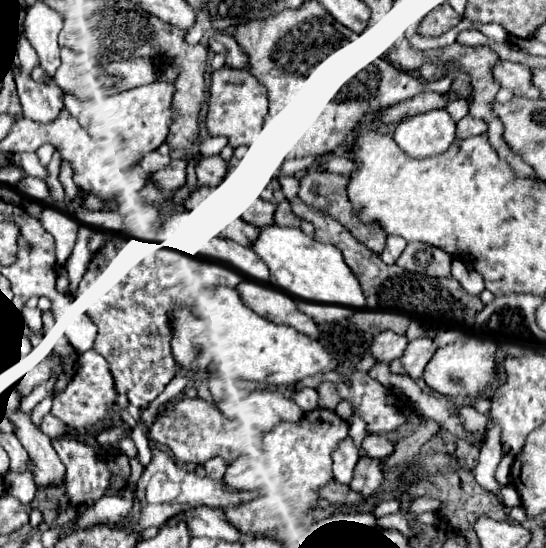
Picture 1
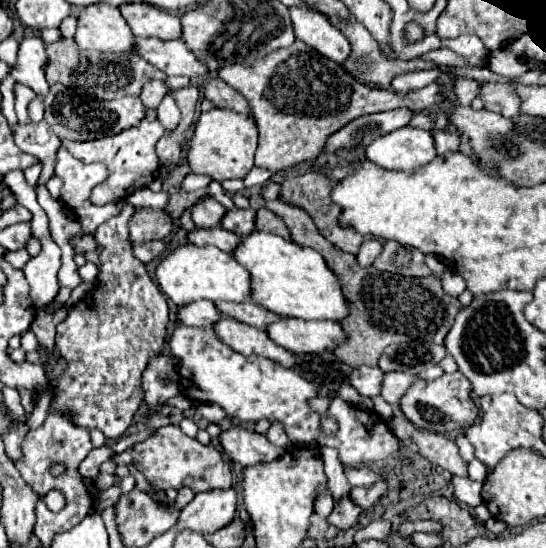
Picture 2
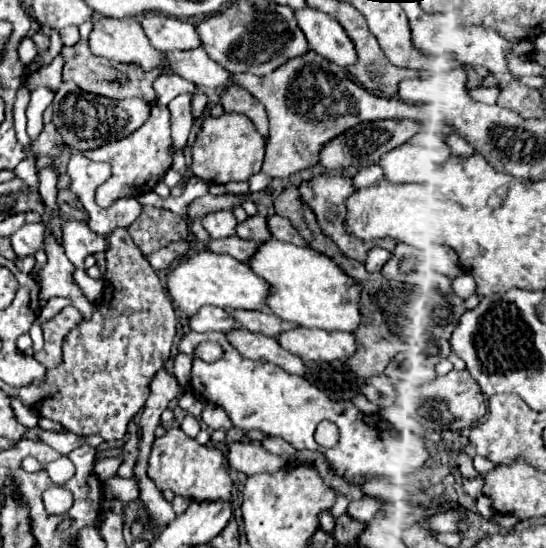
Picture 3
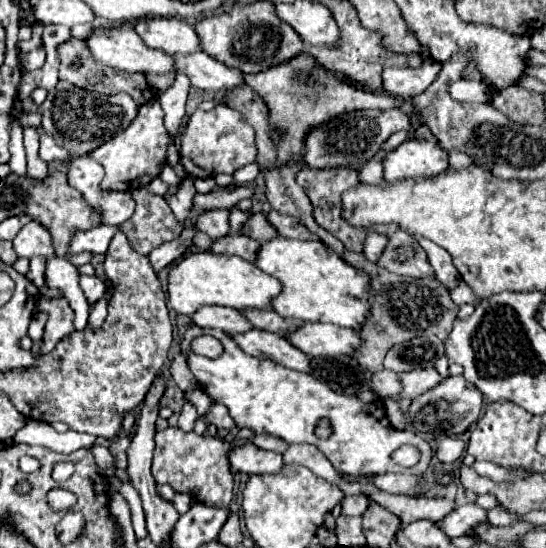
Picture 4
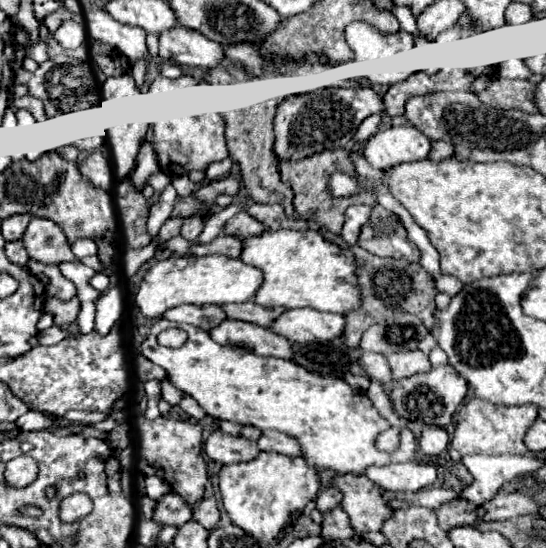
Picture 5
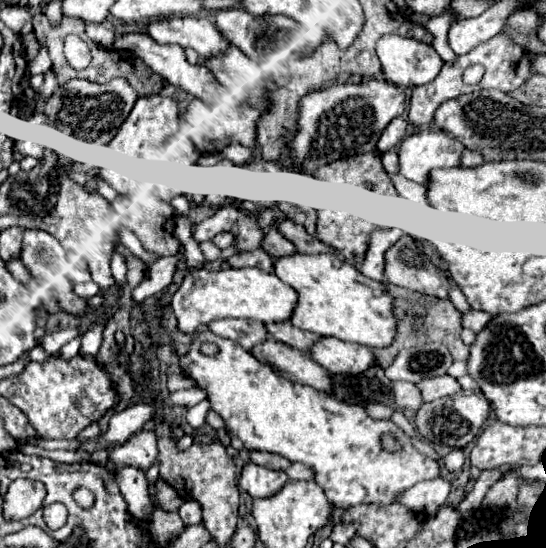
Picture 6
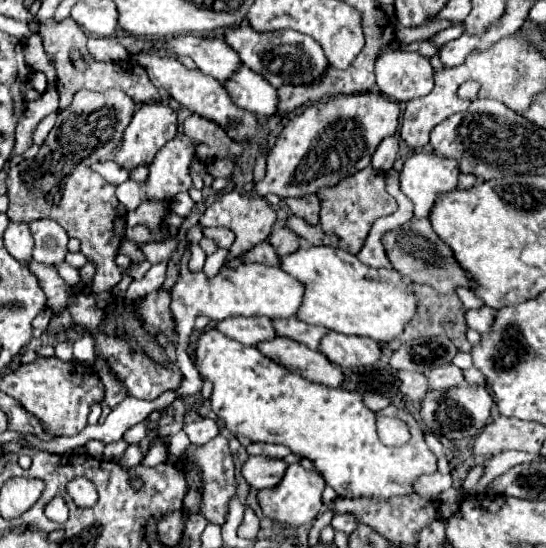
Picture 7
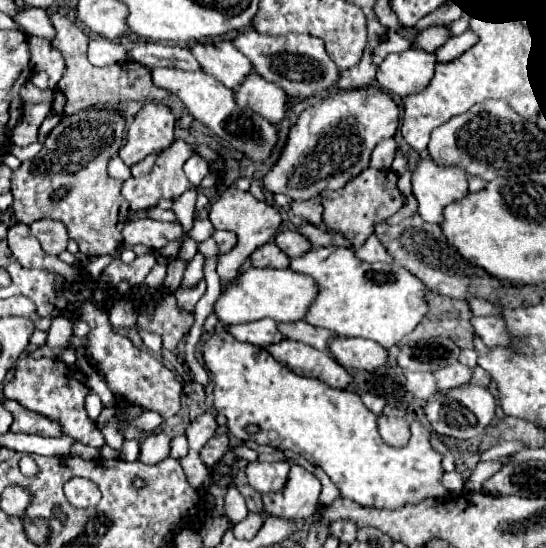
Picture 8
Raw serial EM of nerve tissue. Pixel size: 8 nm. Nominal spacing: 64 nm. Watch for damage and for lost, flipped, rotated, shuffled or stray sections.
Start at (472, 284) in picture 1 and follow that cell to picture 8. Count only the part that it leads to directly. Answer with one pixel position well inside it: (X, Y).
(491, 329)

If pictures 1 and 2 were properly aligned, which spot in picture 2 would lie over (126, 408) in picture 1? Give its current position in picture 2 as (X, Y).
(98, 438)

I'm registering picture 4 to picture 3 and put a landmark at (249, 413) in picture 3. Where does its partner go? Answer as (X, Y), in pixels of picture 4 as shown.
(247, 408)

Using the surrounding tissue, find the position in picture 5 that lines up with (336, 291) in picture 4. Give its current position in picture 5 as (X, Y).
(313, 274)

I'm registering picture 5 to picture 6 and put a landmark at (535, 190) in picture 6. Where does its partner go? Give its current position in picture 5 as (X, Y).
(509, 189)

